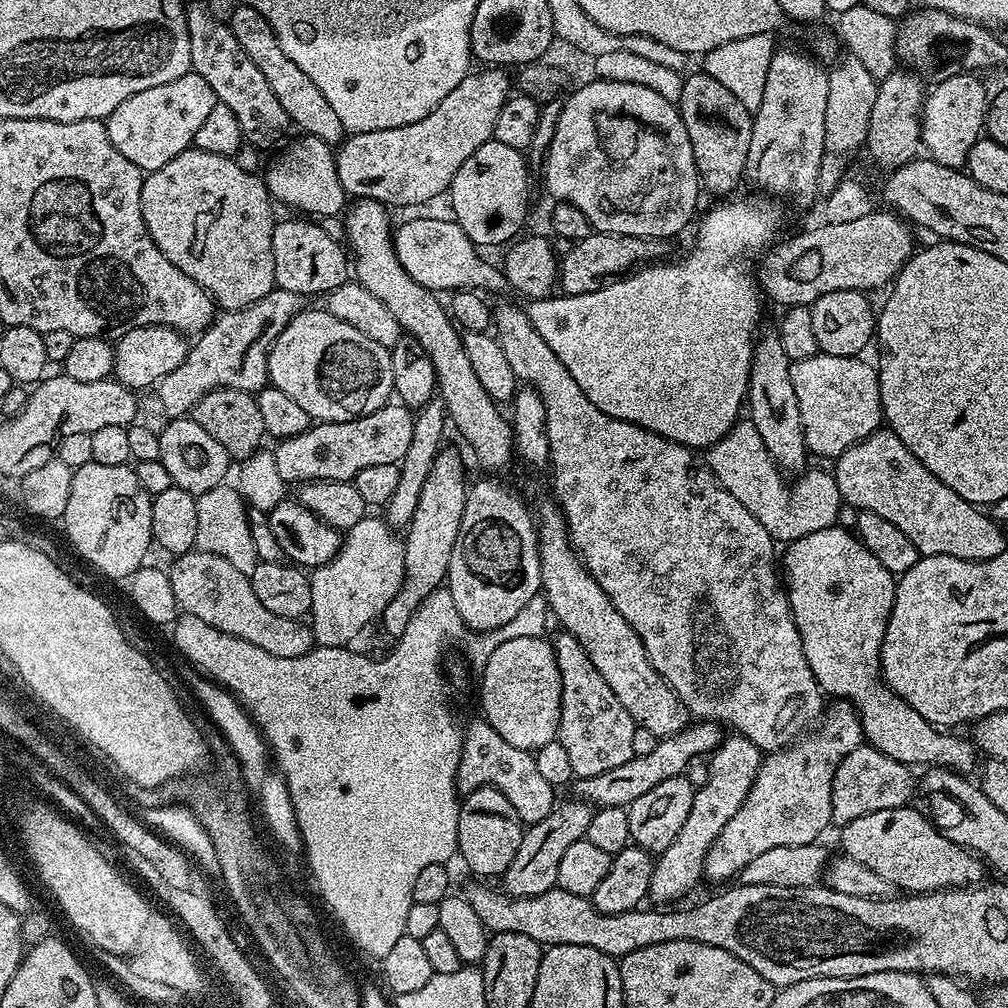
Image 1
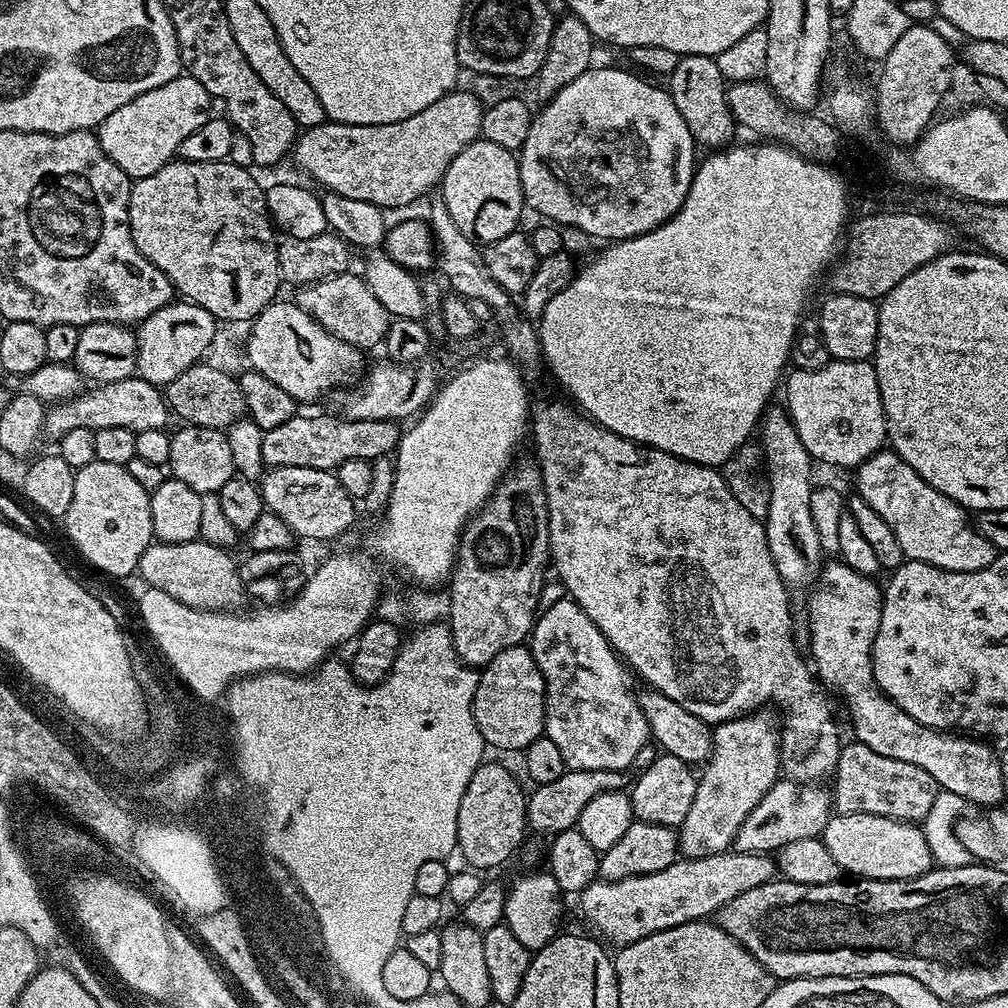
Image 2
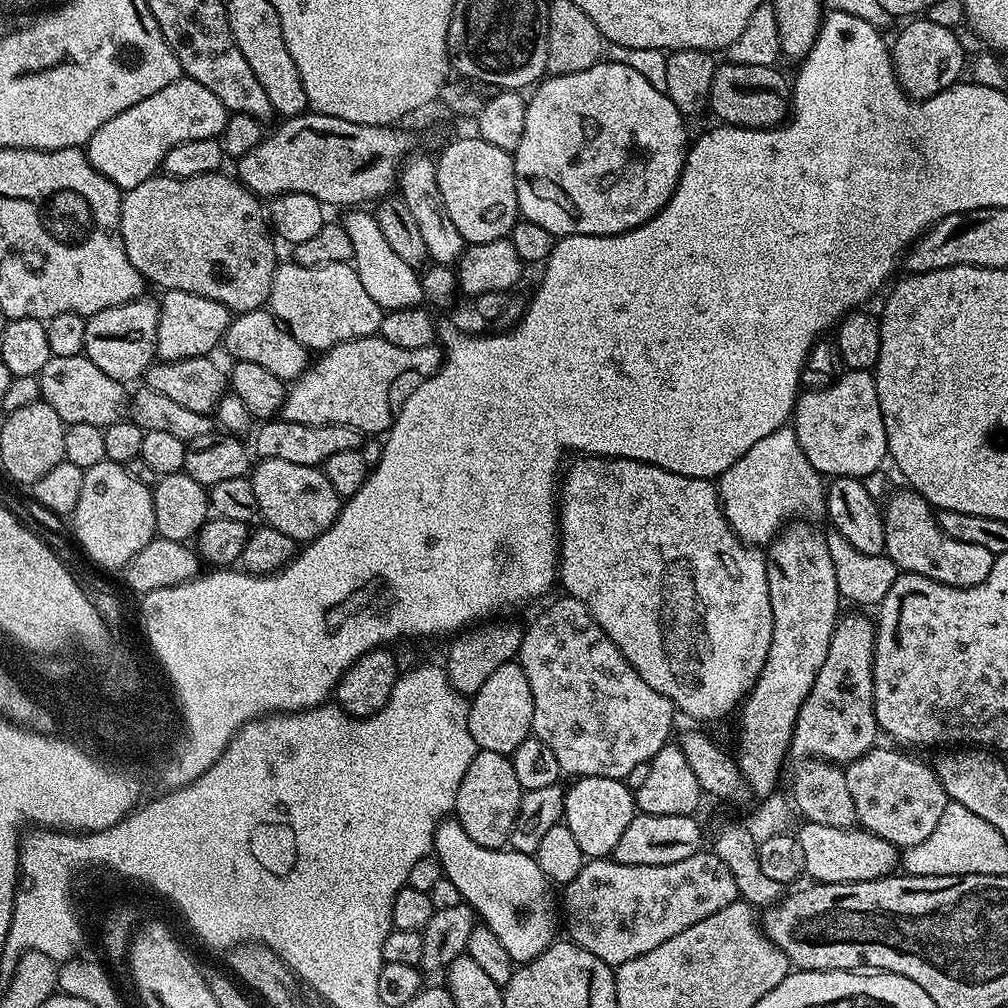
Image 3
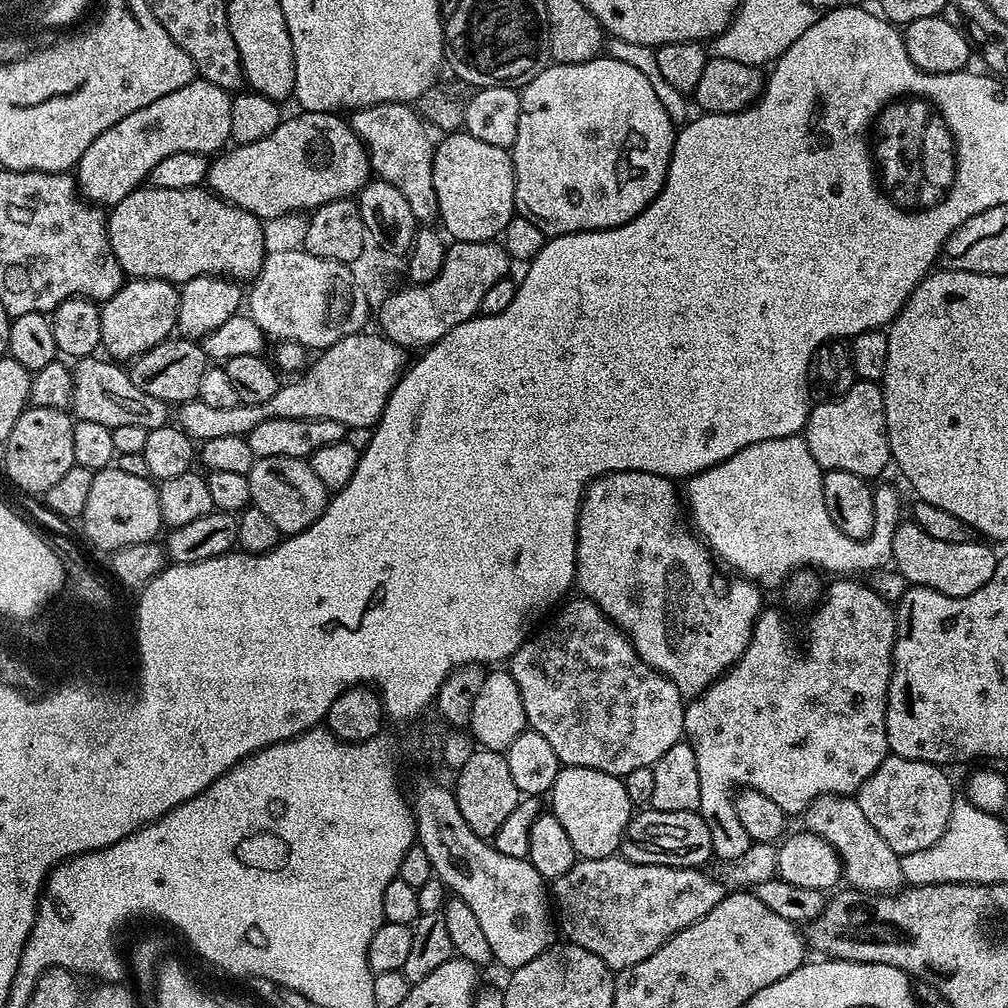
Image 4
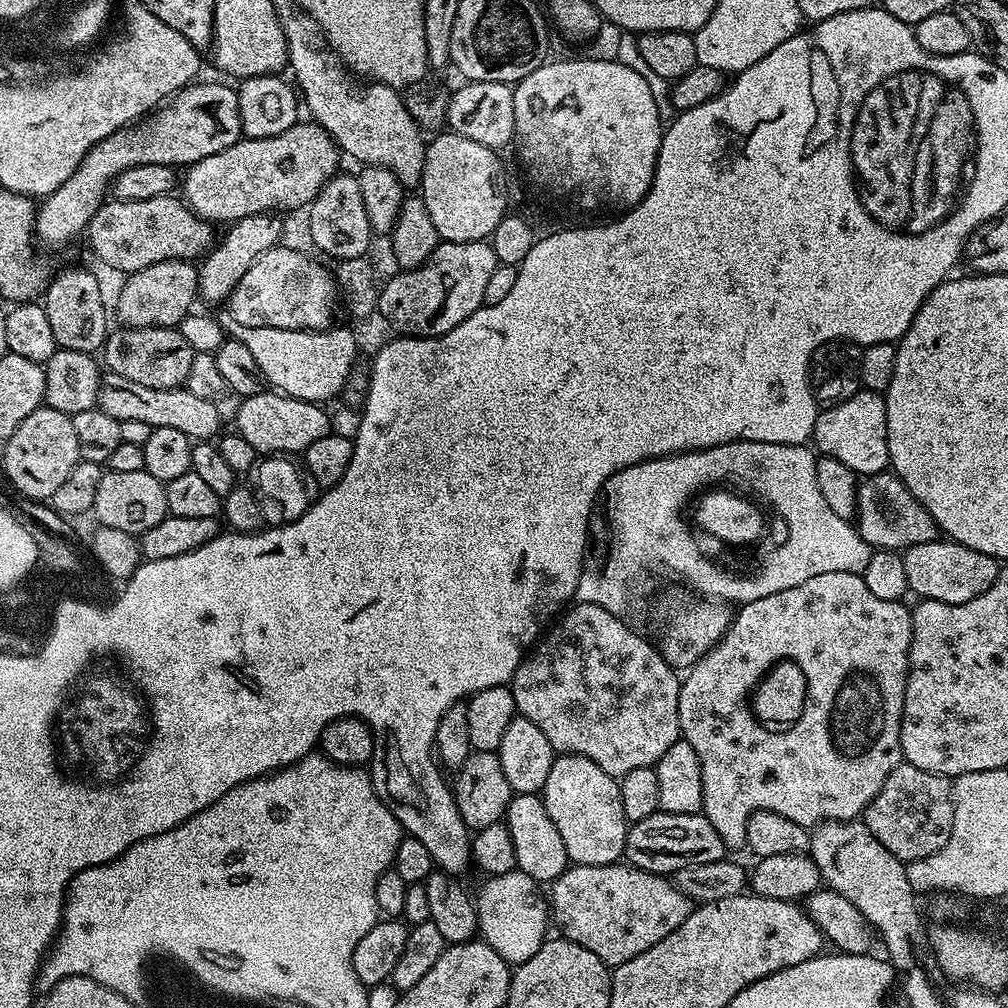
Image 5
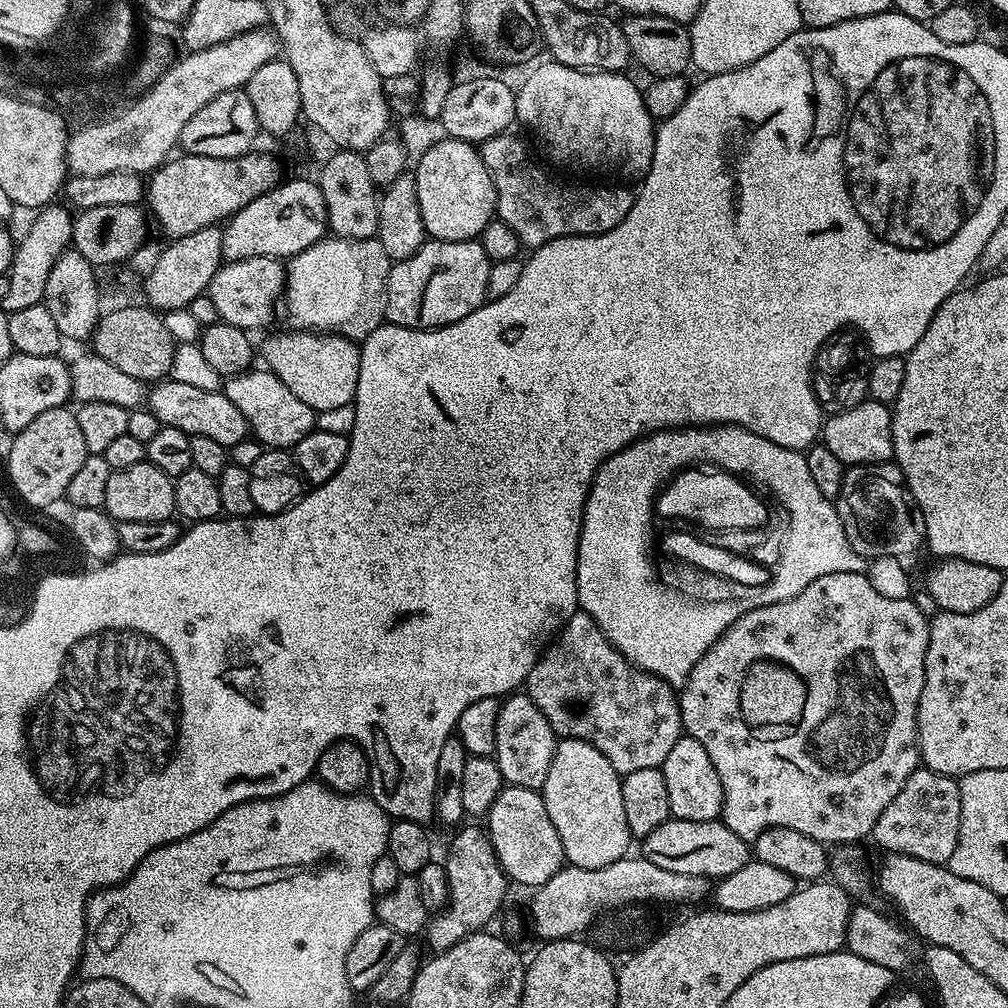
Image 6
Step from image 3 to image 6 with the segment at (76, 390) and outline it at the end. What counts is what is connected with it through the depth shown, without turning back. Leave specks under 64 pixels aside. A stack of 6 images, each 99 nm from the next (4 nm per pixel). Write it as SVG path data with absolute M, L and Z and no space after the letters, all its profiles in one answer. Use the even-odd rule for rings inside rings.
M165 378L147 389L146 404L160 419L163 427L177 428L191 437L214 438L214 442L222 442L222 446L229 450L250 436L246 418L242 418L242 410L238 410L238 406L234 406L234 402L226 398L223 390L198 390L187 382L174 382Z

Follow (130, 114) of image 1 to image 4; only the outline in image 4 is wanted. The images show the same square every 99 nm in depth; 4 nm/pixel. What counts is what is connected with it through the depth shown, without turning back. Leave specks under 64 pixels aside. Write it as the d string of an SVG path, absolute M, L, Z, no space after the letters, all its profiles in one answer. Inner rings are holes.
M197 78L182 86L182 90L174 90L174 94L166 94L166 98L150 102L150 106L142 106L142 110L134 110L134 114L126 114L122 122L114 122L110 130L98 134L98 138L86 146L86 154L82 154L74 169L81 197L96 206L111 206L141 187L150 170L154 170L162 158L170 158L170 154L219 153L230 140L231 105L229 93Z

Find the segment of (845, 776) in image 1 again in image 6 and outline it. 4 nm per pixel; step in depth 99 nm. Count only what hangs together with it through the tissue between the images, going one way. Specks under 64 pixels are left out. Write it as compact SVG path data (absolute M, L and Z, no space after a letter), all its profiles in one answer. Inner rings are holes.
M921 766L906 778L906 786L898 790L894 802L882 810L870 836L876 839L878 847L885 848L885 853L897 852L910 858L922 858L922 862L947 865L954 846L958 846L961 814L959 783L953 777Z

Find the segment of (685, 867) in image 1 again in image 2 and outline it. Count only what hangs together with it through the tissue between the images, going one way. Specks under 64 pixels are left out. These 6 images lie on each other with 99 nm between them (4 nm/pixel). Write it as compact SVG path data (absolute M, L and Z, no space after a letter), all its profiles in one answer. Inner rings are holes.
M768 710L736 716L712 728L712 753L697 779L689 813L678 826L679 853L685 859L729 851L750 810L780 778L780 733Z

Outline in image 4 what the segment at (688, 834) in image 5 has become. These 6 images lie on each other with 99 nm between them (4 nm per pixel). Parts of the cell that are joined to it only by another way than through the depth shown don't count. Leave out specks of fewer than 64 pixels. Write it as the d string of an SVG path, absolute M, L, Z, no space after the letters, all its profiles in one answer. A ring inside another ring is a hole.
M644 810L633 815L624 832L622 855L639 864L657 864L671 868L700 868L713 859L710 826L695 812L657 812Z

